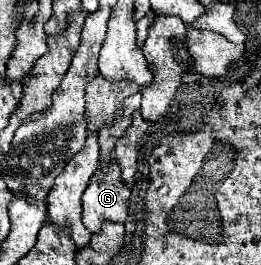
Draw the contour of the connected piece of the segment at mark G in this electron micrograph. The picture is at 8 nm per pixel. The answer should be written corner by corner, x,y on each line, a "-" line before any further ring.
112,160
108,172
96,170
96,174
88,182
88,188
82,194
84,226
92,234
96,234
102,226
102,220
124,224
124,220
128,218
128,200
130,190
122,182
118,162

